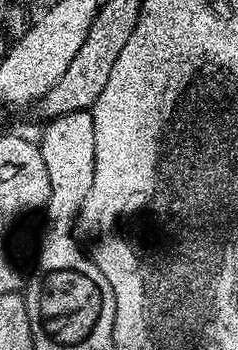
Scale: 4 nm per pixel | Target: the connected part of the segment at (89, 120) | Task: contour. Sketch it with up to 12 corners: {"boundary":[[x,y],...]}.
{"boundary":[[89,111],[45,121],[44,215],[77,217],[92,190],[96,126]]}

